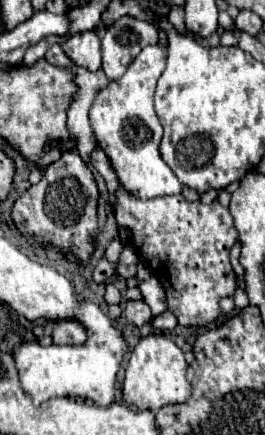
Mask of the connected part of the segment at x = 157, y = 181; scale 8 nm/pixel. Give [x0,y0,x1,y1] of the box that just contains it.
[89,44,181,200]

